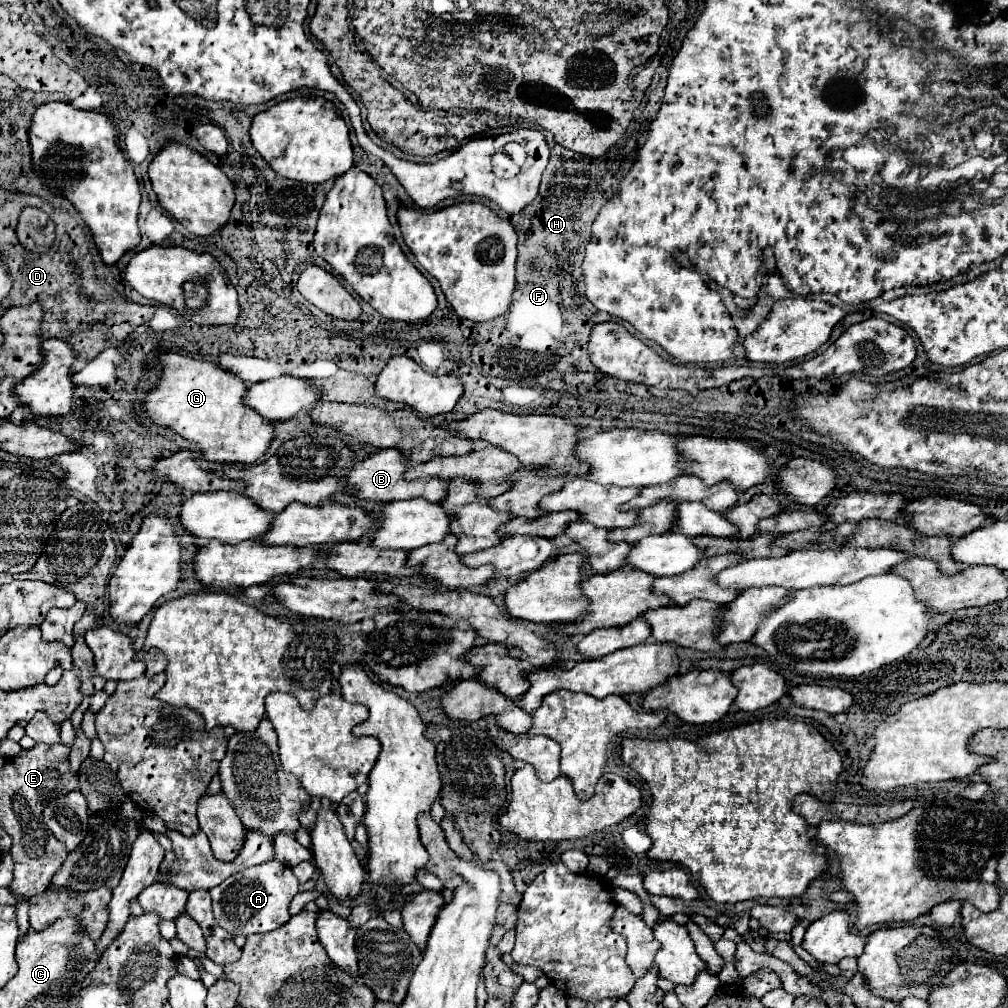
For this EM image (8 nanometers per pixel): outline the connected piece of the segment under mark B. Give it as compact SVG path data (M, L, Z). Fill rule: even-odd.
M380 450L372 456L368 456L362 462L356 462L354 468L348 472L346 480L348 484L352 484L354 494L362 500L374 500L374 502L392 502L392 500L410 500L410 498L426 498L428 502L440 502L446 496L448 490L448 482L440 480L440 478L420 478L414 482L406 482L402 478L404 470L406 470L406 456L402 458L402 454L398 450Z

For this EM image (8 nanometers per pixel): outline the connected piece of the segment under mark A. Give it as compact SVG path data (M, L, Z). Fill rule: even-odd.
M270 860L266 864L254 866L246 872L234 874L224 880L220 886L212 888L212 910L214 920L232 936L248 936L248 934L263 934L276 930L290 920L288 904L298 894L298 880L292 872L284 872L286 866Z

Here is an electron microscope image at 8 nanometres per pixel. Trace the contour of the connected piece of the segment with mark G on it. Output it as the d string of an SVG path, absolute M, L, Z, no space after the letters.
M174 352L162 354L158 362L162 376L142 400L144 412L156 426L194 442L208 462L254 464L266 452L274 432L272 424L262 422L262 416L242 404L248 386L240 378L222 370L216 362L194 360Z

